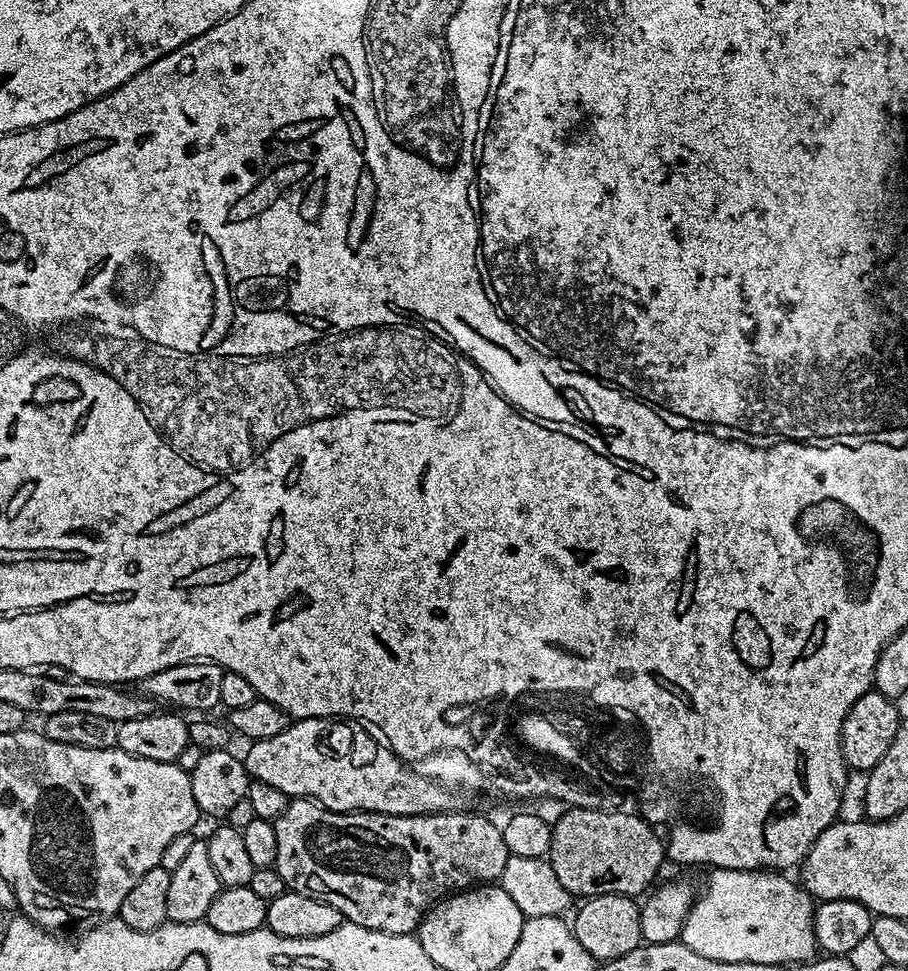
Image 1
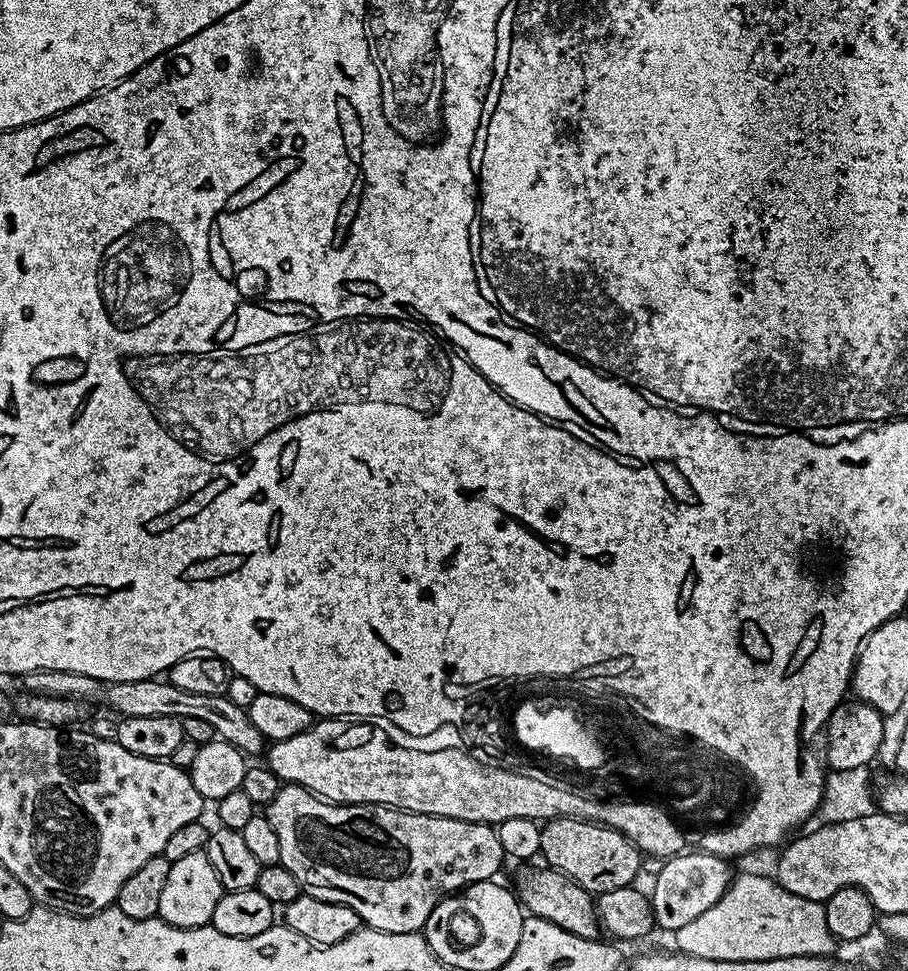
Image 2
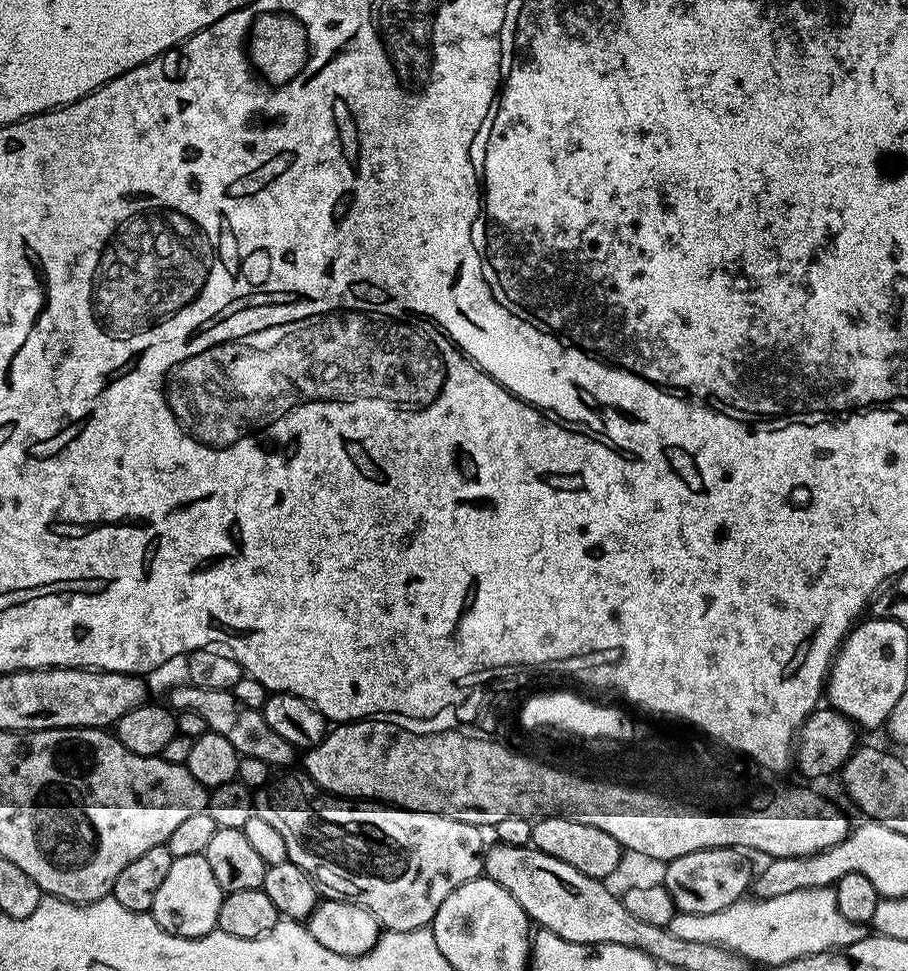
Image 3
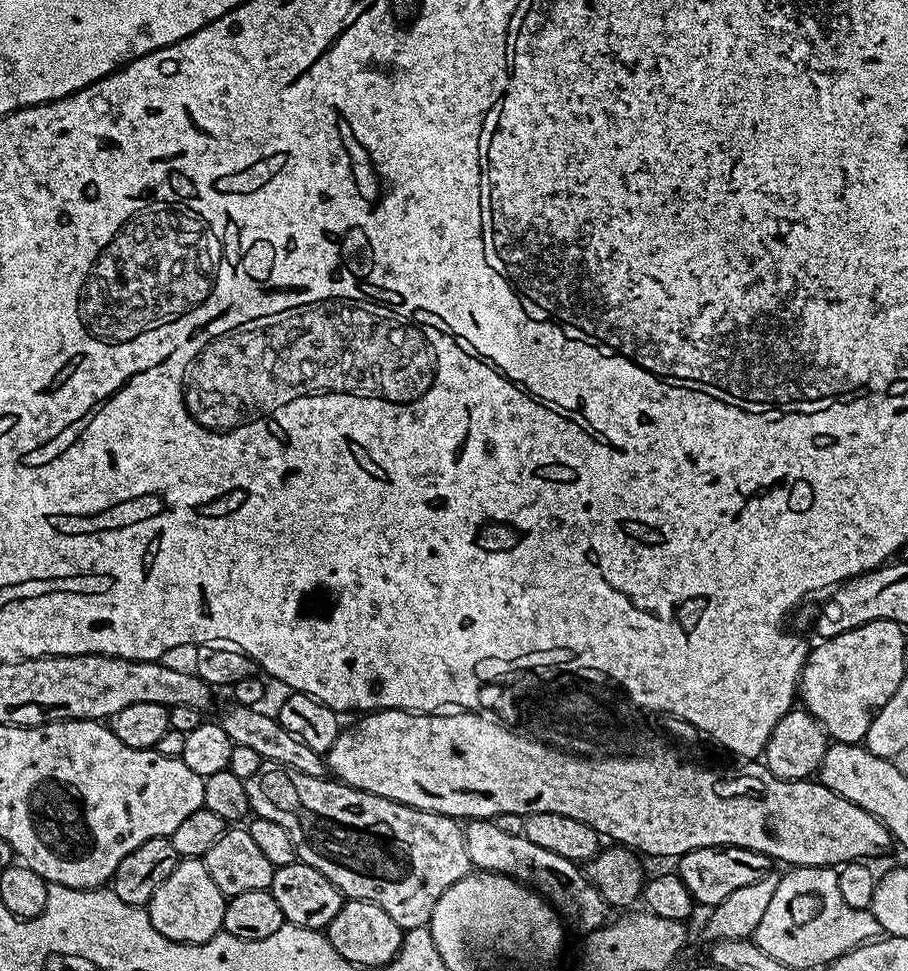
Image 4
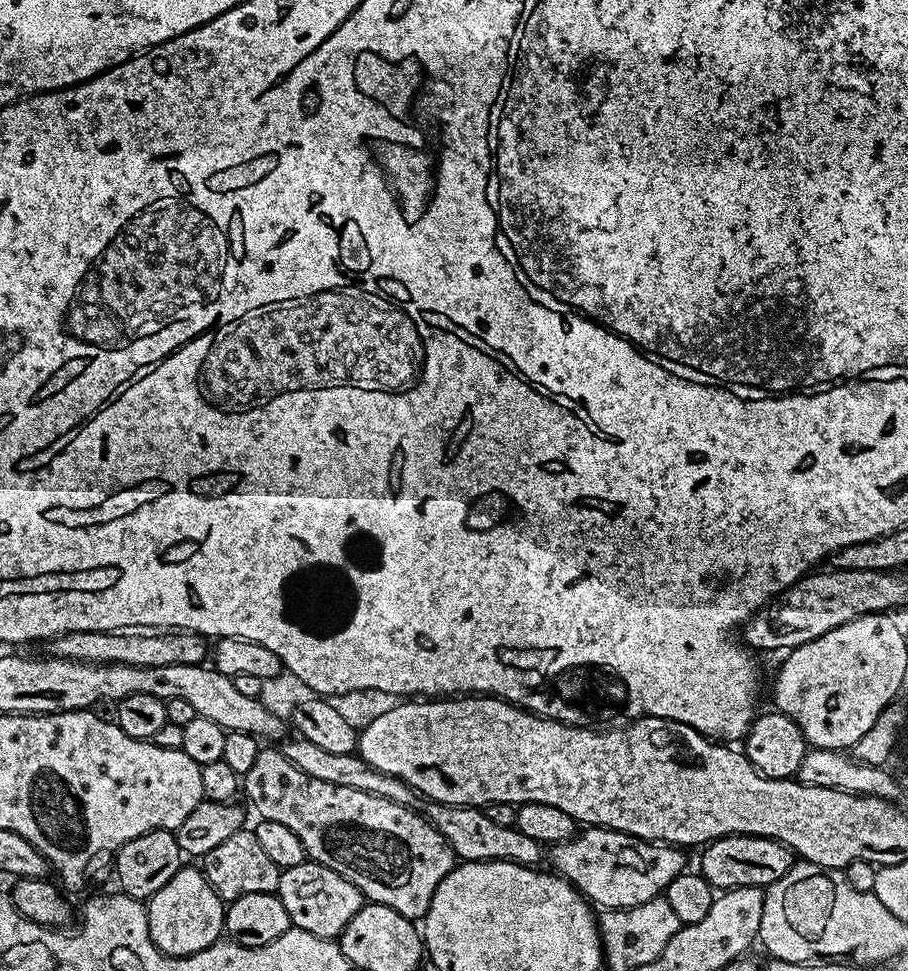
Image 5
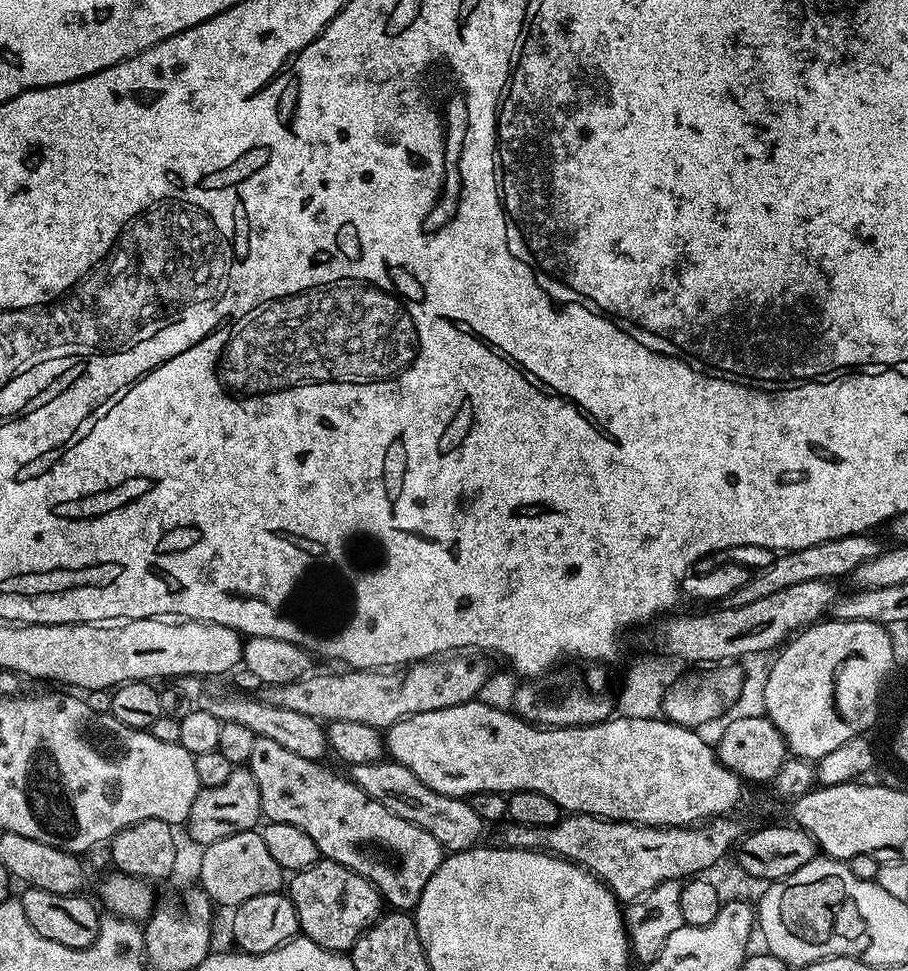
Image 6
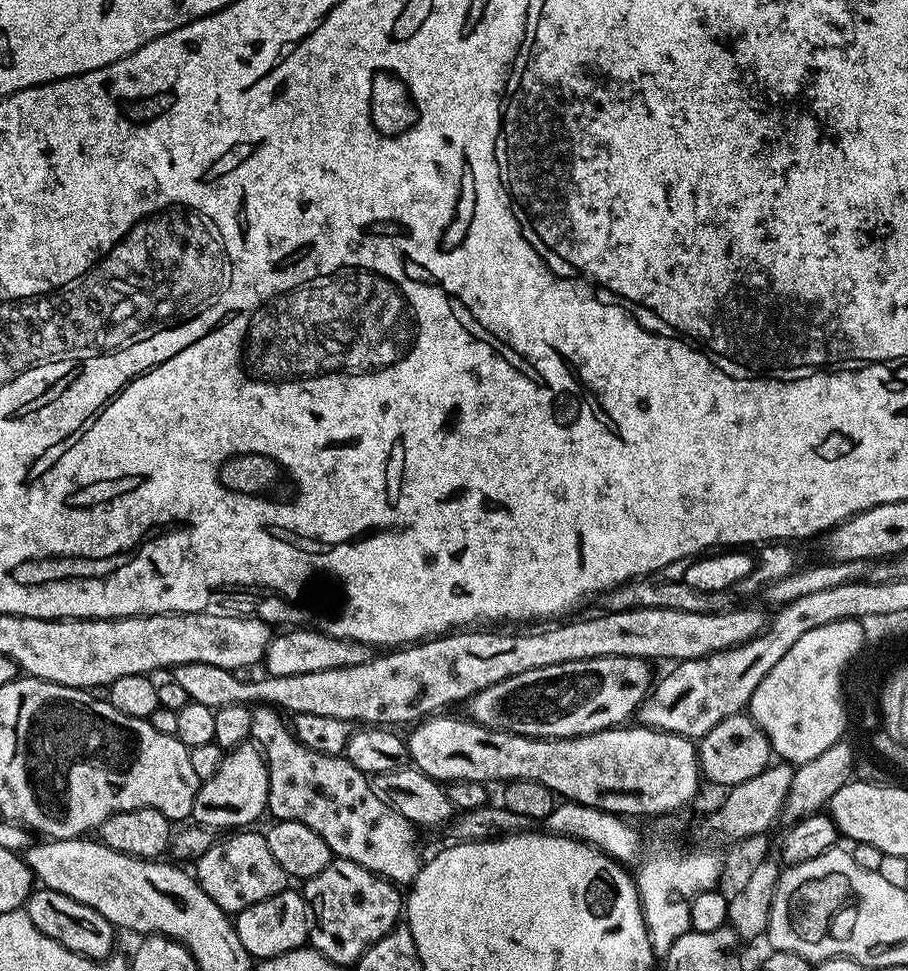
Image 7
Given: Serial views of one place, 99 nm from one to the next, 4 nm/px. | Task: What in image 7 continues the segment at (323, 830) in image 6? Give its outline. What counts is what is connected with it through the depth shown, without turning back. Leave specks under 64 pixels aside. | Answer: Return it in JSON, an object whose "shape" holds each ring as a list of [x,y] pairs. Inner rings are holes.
{"shape":[[[271,706],[252,708],[250,740],[264,753],[264,761],[268,763],[267,811],[273,812],[276,820],[302,822],[302,826],[310,826],[310,830],[317,832],[322,842],[330,846],[333,857],[358,862],[358,866],[391,880],[397,886],[411,885],[422,863],[420,848],[416,845],[418,829],[415,824],[402,818],[398,810],[378,798],[378,794],[374,794],[369,773],[355,768],[344,756],[318,754],[318,750],[310,750],[310,746],[302,746],[302,742],[298,742],[293,734],[289,721]]]}

